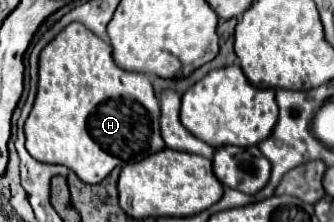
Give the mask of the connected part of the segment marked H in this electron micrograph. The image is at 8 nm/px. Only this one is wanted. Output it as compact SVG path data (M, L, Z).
M69 23L39 55L39 87L25 121L25 137L25 147L33 159L67 165L91 185L101 183L117 165L137 163L165 147L159 133L159 101L149 77L121 69L113 61L111 45L81 23Z

